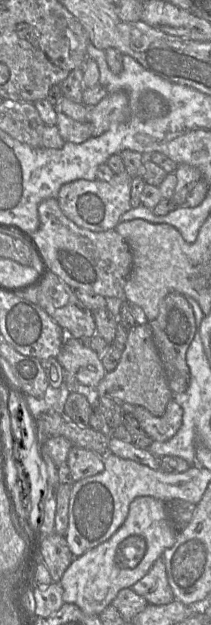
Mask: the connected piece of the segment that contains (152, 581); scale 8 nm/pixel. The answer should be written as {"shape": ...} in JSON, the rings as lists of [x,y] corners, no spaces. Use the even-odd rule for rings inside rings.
{"shape":[[[162,557],[158,558],[149,572],[131,588],[151,605],[165,605],[175,600]]]}

